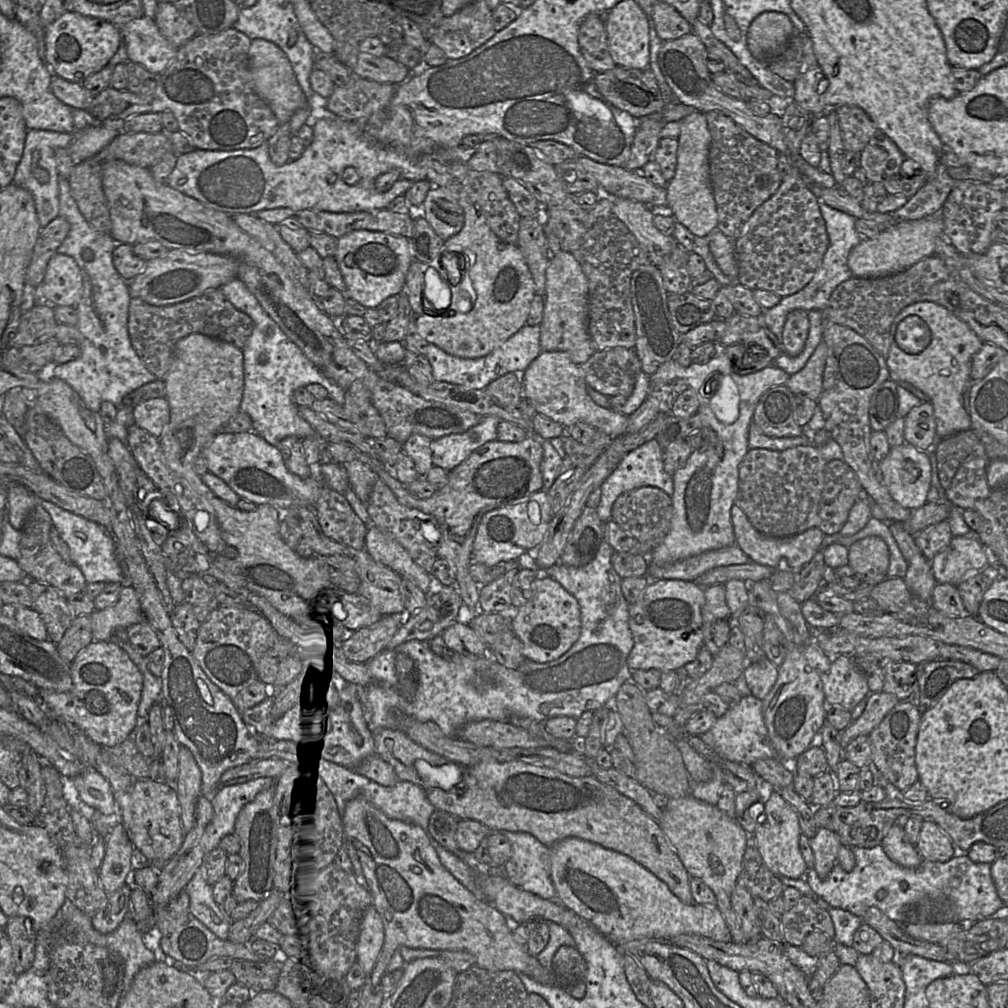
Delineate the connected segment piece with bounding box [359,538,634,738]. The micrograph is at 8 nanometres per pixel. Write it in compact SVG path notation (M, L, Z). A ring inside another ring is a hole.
M604 538L595 558L581 567L557 564L541 569L534 559L534 551L528 551L517 560L520 569L528 568L558 581L579 602L581 613L581 634L575 644L561 657L550 662L535 662L526 659L518 668L507 668L493 657L467 656L450 652L447 656L435 654L429 641L410 640L399 645L395 650L385 649L371 658L367 666L372 682L363 689L359 688L368 728L372 733L380 729L397 729L400 711L413 716L421 722L434 722L449 738L457 738L457 731L466 723L480 720L508 721L519 716L543 722L555 716L570 716L578 719L583 712L595 711L607 704L612 704L622 684L632 680L632 670L627 658L634 647L634 639L629 626L629 603L622 592L622 578L613 567L611 558L615 550ZM397 653L411 657L417 667L419 680L415 696L411 702L403 702L398 692L398 678L395 669Z

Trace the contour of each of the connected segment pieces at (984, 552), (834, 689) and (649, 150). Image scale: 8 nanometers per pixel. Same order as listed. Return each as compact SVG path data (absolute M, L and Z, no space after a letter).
M954 536L950 544L931 560L931 568L937 583L958 586L992 561L990 552L978 537Z
M840 655L832 659L824 684L827 706L852 711L869 691L866 674L856 666L851 656Z
M657 112L638 121L630 155L624 164L625 169L640 172L647 162L653 160L653 152L661 139L660 131L665 125L661 117L662 112Z

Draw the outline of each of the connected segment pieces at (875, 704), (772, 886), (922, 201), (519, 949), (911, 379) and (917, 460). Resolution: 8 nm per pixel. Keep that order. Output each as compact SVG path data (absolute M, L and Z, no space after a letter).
M884 691L873 693L862 715L842 730L842 750L858 736L869 735L899 702L900 700L894 694Z
M753 835L748 836L737 883L745 886L753 898L766 902L782 896L786 887L764 863Z
M939 163L935 174L933 177L929 178L926 185L923 186L915 195L908 198L908 201L904 206L891 212L891 214L897 221L916 220L926 216L939 214L944 202L955 185L955 182L956 180L948 174L946 167Z
M354 798L346 803L342 824L347 852L353 848L359 857L372 897L371 905L380 914L385 930L383 947L367 982L379 984L395 951L400 946L406 946L440 951L466 951L476 958L476 965L481 968L491 971L511 970L526 974L543 985L556 984L552 969L545 968L537 957L531 956L526 945L515 942L510 920L489 902L476 898L443 867L431 845L430 836L421 827L391 819L363 798Z
M920 301L905 307L890 329L890 348L886 357L890 379L907 381L921 390L934 408L936 434L940 439L971 429L969 413L964 408L963 394L971 382L971 358L984 342L950 310L932 301Z
M904 442L892 447L879 466L884 485L894 501L910 510L928 503L932 466L925 451Z

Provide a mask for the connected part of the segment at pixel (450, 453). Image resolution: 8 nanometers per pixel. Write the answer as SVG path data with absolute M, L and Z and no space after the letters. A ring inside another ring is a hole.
M496 416L482 417L480 422L464 433L433 439L430 447L432 463L450 472L473 451L488 441L497 439L497 426L502 420Z

